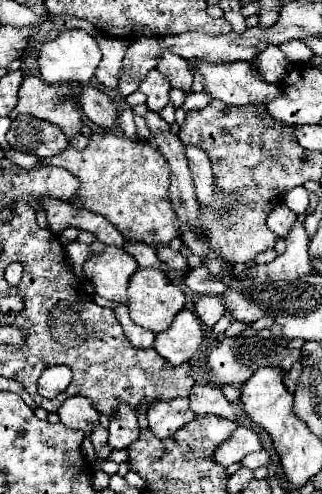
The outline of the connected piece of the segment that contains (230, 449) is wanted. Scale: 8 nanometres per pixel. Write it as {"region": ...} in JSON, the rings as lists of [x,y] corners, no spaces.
{"region":[[[239,426],[233,432],[233,436],[215,450],[215,460],[223,466],[231,466],[235,462],[241,462],[247,454],[257,452],[257,450],[263,450],[263,442],[259,434],[249,428]]]}

